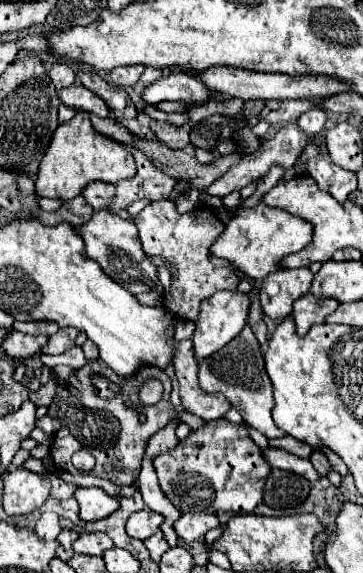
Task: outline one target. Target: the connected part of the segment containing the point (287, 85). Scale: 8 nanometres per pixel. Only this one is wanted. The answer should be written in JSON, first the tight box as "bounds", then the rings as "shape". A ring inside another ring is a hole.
{"bounds":[195,67,345,101],"shape":[[[209,67],[209,71],[201,71],[201,75],[195,75],[199,81],[203,81],[207,87],[225,93],[229,97],[239,97],[243,101],[247,99],[319,99],[329,97],[333,93],[345,91],[345,85],[335,83],[333,79],[325,77],[289,77],[289,75],[257,75],[255,71],[241,71],[233,67]]]}

